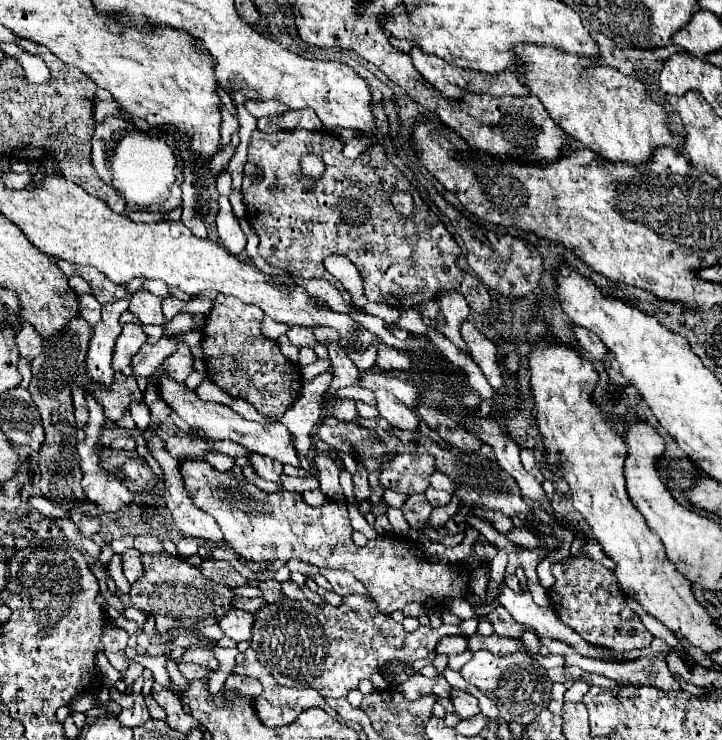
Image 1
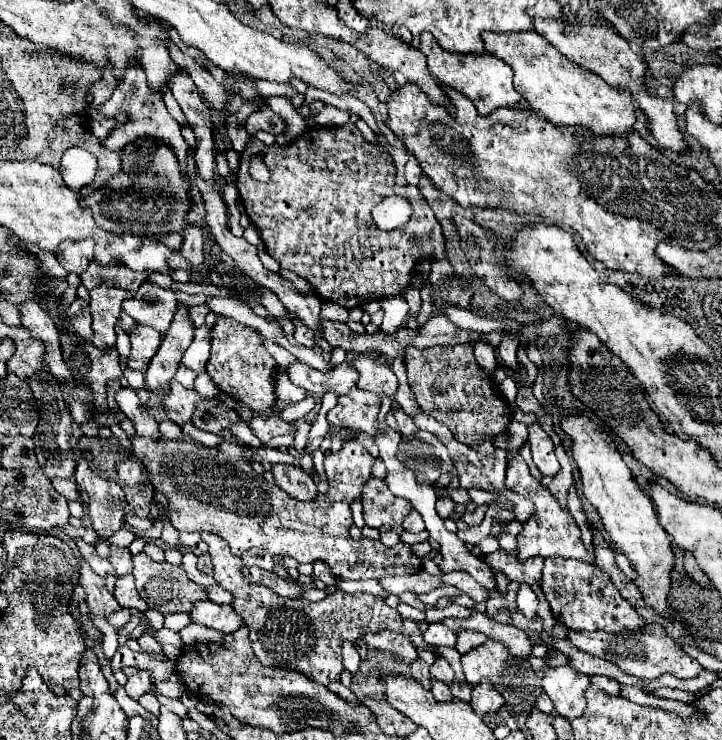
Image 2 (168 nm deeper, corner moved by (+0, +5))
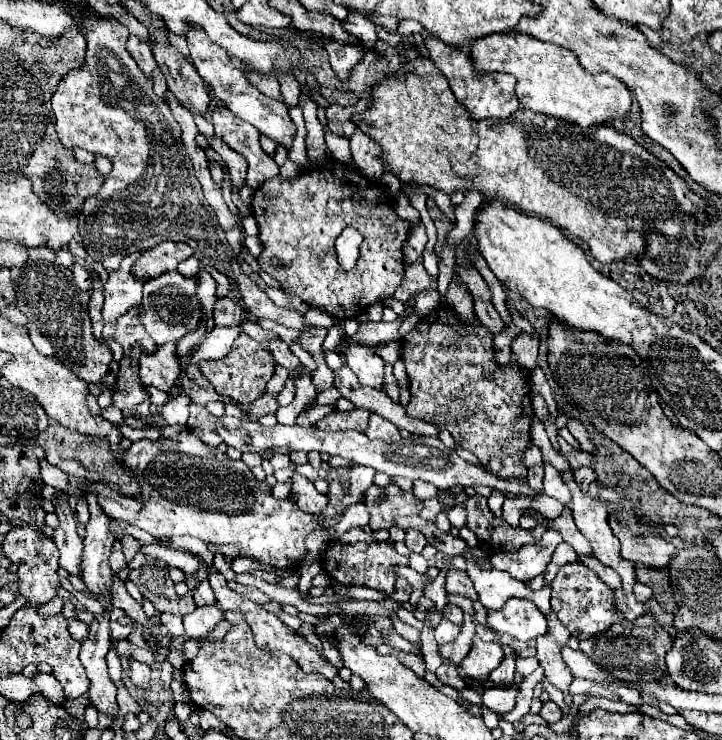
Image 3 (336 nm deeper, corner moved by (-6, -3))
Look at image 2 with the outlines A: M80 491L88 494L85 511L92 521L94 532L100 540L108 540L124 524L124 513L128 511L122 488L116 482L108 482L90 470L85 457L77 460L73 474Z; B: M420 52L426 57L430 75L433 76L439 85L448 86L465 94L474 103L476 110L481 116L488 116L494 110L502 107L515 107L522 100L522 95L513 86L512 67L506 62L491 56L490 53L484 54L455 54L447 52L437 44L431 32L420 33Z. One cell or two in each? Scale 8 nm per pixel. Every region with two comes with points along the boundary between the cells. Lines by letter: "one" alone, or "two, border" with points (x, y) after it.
A: one
B: one

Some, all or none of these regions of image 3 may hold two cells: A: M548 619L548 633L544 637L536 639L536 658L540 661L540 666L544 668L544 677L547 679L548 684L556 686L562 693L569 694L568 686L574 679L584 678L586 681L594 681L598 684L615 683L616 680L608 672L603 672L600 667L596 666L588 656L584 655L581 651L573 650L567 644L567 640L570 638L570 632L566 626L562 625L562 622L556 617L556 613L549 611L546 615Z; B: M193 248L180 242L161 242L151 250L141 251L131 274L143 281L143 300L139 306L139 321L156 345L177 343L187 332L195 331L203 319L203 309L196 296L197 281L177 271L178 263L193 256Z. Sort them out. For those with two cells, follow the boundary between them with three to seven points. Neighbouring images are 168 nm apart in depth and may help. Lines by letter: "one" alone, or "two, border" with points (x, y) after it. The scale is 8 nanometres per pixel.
A: two, border (566, 644), (560, 649), (561, 658), (575, 678)
B: two, border (176, 271), (169, 270), (143, 281)

